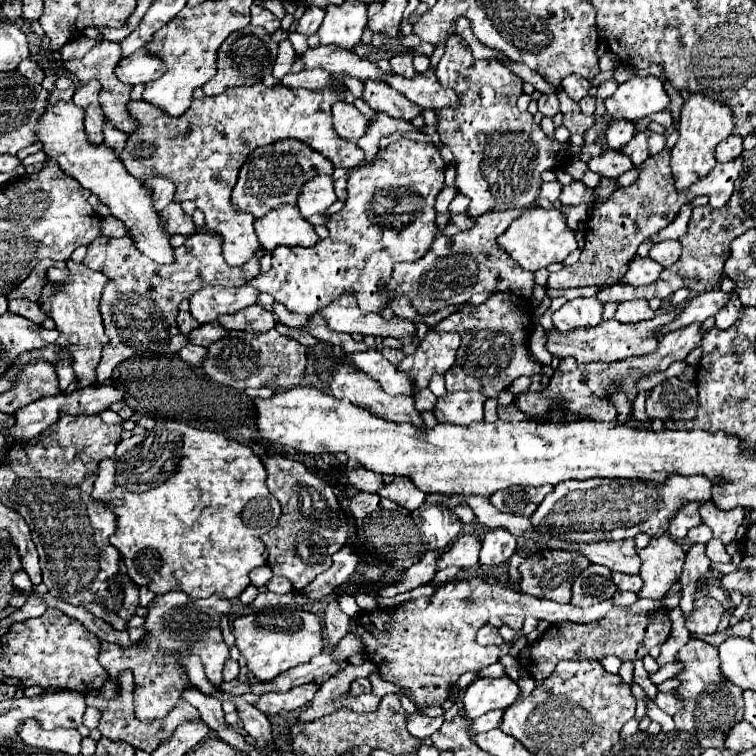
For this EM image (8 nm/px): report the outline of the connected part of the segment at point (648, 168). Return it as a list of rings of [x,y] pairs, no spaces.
[[[667,146],[659,154],[649,156],[639,166],[639,176],[631,186],[615,190],[603,204],[593,208],[585,228],[585,248],[581,252],[581,258],[573,266],[567,266],[555,274],[549,274],[549,280],[547,280],[549,288],[567,290],[567,288],[579,288],[579,286],[615,284],[625,276],[629,268],[629,260],[635,256],[639,244],[647,240],[651,234],[657,234],[661,228],[669,226],[683,204],[691,202],[695,196],[701,196],[701,194],[707,194],[712,208],[721,208],[727,204],[727,200],[733,194],[733,182],[737,180],[743,168],[743,156],[727,164],[717,162],[705,178],[697,180],[697,184],[683,190],[675,188],[669,156],[671,156],[671,150]]]

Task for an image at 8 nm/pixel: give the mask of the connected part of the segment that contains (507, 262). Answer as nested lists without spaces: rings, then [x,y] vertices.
[[[521,210],[487,212],[475,220],[475,226],[469,232],[451,238],[439,234],[421,260],[401,262],[393,268],[389,282],[393,296],[409,296],[419,314],[433,314],[447,306],[461,306],[477,292],[511,292],[521,298],[531,298],[535,286],[533,272],[521,270],[497,244],[497,236],[501,236],[513,218],[521,214]]]

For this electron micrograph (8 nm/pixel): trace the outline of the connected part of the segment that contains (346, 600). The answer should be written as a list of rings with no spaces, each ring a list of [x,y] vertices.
[[[342,594],[338,599],[338,602],[343,612],[345,612],[349,616],[357,616],[357,614],[360,614],[362,612],[360,607],[357,605],[354,597],[351,595]]]

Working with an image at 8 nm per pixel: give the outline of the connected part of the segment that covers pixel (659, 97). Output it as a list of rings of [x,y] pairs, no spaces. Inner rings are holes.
[[[633,76],[631,80],[619,84],[615,94],[605,100],[605,108],[613,118],[627,118],[633,122],[649,114],[669,110],[669,106],[671,100],[663,90],[663,82],[655,76]]]

